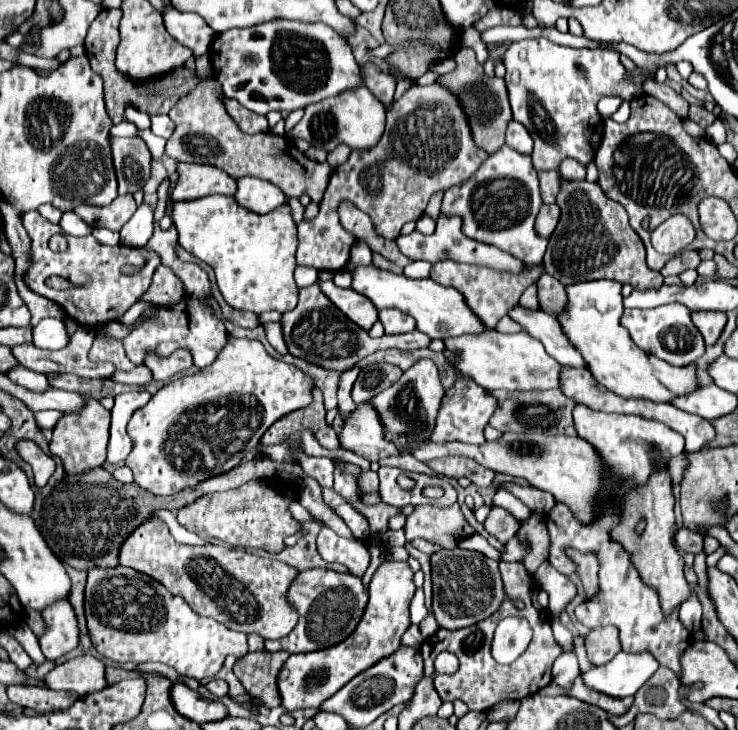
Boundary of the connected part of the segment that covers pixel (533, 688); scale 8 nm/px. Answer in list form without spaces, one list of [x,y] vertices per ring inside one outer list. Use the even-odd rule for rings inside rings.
[[[499,562],[499,570],[505,580],[507,600],[497,610],[497,614],[479,622],[477,626],[469,626],[469,628],[461,628],[461,630],[453,630],[453,632],[439,628],[433,638],[429,638],[421,644],[421,654],[425,660],[425,674],[435,678],[435,690],[439,692],[441,700],[463,700],[469,706],[469,710],[477,710],[477,712],[485,712],[501,700],[507,700],[507,698],[521,700],[521,698],[545,688],[551,682],[551,666],[563,650],[551,634],[547,610],[541,608],[537,602],[539,586],[533,582],[533,578],[527,572],[527,568],[523,566],[523,562]],[[517,600],[521,600],[525,604],[523,610],[515,608]],[[505,616],[523,616],[523,618],[527,618],[527,622],[533,628],[533,640],[531,640],[529,648],[513,664],[497,664],[491,656],[491,642],[493,642],[495,626]],[[443,650],[453,652],[459,658],[459,670],[451,676],[437,674],[433,668],[435,656]]]

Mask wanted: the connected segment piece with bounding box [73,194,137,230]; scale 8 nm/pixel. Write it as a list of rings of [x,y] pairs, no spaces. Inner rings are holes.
[[[119,196],[109,206],[77,206],[73,212],[81,216],[89,226],[103,226],[109,230],[121,230],[123,224],[129,222],[133,212],[137,210],[137,204],[133,196]]]

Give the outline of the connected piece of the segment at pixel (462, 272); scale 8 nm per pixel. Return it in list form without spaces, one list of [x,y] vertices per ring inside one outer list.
[[[443,260],[443,262],[433,264],[431,280],[443,286],[457,288],[463,294],[465,302],[471,304],[471,310],[491,328],[509,312],[509,306],[515,306],[519,302],[519,296],[525,292],[525,288],[537,282],[541,272],[543,272],[543,266],[527,266],[525,272],[515,276],[515,274],[501,274],[485,266],[467,266],[467,264],[459,264],[453,260]]]

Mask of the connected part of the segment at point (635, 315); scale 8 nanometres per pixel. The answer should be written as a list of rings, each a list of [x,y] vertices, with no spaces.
[[[663,304],[651,310],[631,310],[625,308],[621,326],[625,326],[633,338],[633,342],[657,358],[673,364],[673,366],[687,366],[695,362],[705,352],[705,342],[701,338],[701,332],[693,326],[691,310],[683,304]]]

